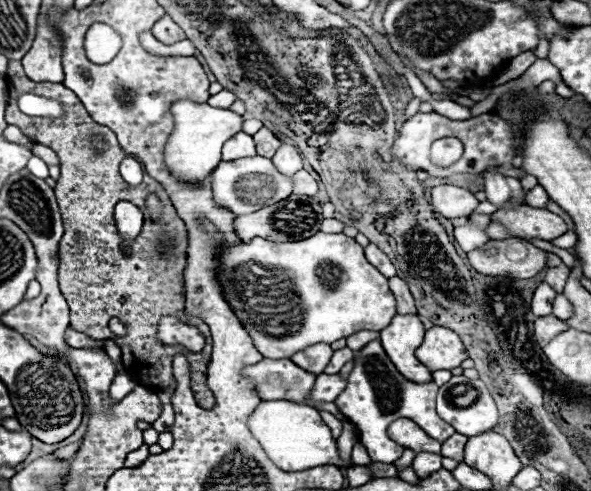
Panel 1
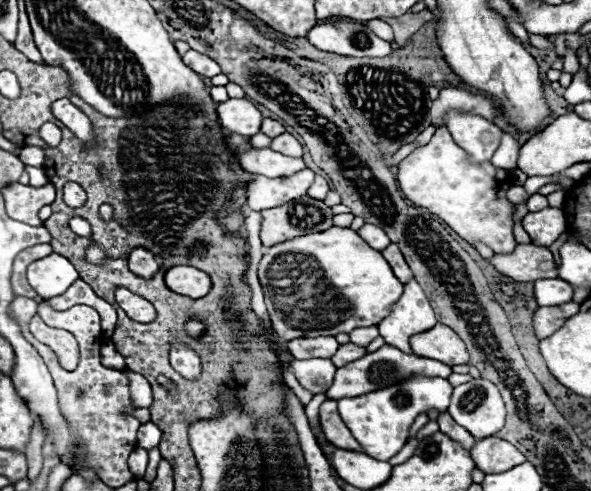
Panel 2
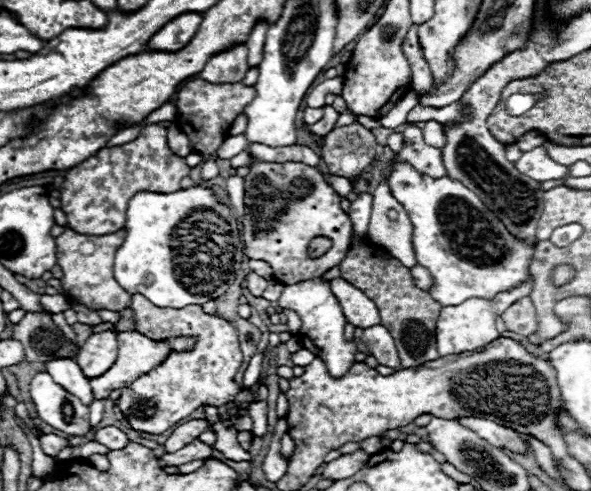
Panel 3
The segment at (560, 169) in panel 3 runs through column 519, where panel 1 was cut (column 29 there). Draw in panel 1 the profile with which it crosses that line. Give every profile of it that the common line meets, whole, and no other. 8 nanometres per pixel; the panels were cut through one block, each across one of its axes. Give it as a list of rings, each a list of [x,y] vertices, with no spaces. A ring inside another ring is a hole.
[[[32,156],[30,160],[28,160],[28,166],[26,166],[34,176],[38,176],[38,178],[48,178],[50,176],[50,172],[48,172],[48,166],[40,160],[40,158],[36,158],[36,156]]]

